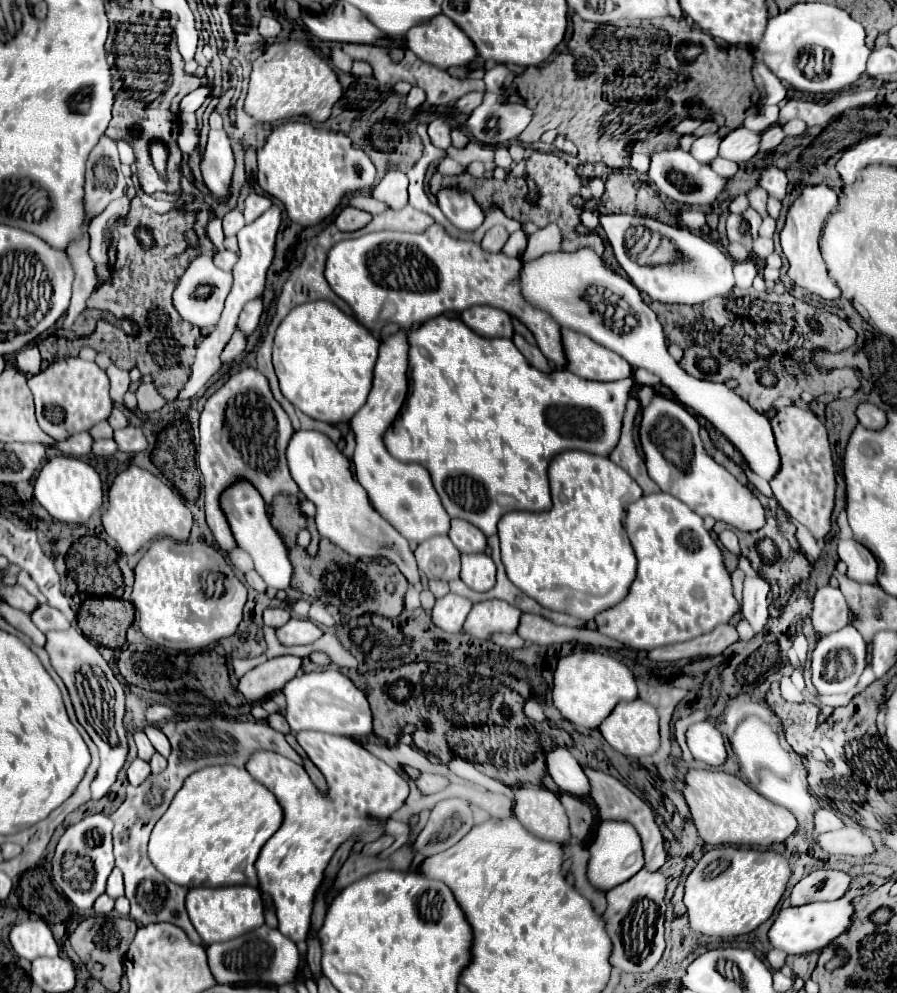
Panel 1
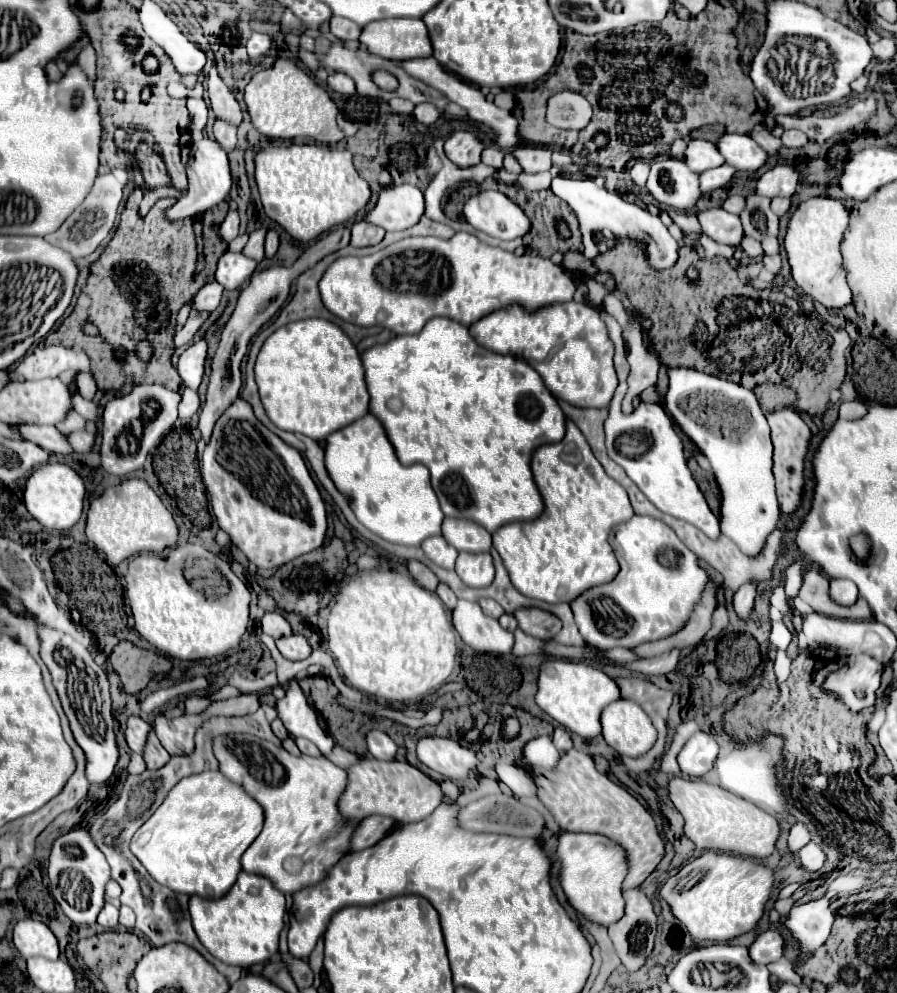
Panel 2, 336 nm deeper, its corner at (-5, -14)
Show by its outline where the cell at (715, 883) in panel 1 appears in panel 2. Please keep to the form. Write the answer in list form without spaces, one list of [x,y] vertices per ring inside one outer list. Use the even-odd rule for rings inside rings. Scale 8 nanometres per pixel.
[[[708,851],[700,859],[684,865],[678,875],[670,877],[662,889],[660,897],[668,901],[676,919],[680,919],[690,935],[698,941],[730,941],[738,935],[752,931],[764,915],[766,901],[770,899],[774,889],[774,871],[766,865],[754,863],[746,857],[726,855]],[[692,871],[702,873],[702,881],[698,881],[692,889],[678,889],[680,879],[690,875]]]

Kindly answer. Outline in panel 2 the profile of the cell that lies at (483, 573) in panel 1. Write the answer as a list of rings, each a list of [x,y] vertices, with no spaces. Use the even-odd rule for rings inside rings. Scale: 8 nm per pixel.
[[[460,553],[456,559],[456,573],[470,587],[488,587],[494,579],[494,565],[490,553]]]

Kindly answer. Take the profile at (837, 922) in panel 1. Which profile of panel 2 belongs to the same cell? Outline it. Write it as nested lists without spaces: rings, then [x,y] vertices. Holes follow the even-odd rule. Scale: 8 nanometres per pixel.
[[[768,929],[756,937],[756,941],[750,945],[750,957],[754,963],[768,965],[772,961],[778,961],[784,953],[784,937],[778,929]]]

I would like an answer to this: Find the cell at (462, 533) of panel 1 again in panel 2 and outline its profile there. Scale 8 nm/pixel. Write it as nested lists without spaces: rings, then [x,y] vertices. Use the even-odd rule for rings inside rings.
[[[444,519],[442,535],[454,549],[464,553],[488,553],[492,547],[492,535],[466,519]]]

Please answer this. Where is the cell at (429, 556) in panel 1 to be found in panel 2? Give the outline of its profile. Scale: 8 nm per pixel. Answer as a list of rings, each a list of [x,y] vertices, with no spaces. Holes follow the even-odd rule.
[[[442,535],[438,537],[428,537],[424,543],[422,543],[422,551],[426,553],[426,557],[436,563],[438,567],[442,569],[454,569],[454,561],[458,557],[458,551],[446,543],[446,539]]]

